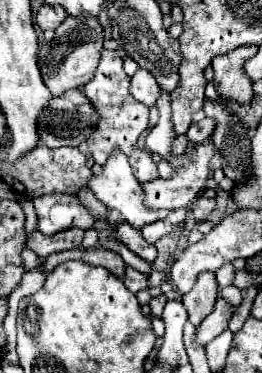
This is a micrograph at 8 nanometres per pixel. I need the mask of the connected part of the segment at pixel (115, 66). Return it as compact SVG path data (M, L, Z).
M103 50L101 62L99 62L99 68L97 68L95 76L87 84L81 86L81 92L85 94L85 98L91 100L95 112L99 114L99 124L97 124L95 132L91 134L91 138L87 140L95 162L99 166L103 166L107 156L109 156L109 152L111 152L111 148L119 146L129 156L129 164L139 182L145 182L145 180L151 180L153 176L159 176L157 174L157 165L153 162L151 152L141 150L137 146L139 136L149 126L149 108L145 108L145 104L137 102L129 94L129 76L125 74L123 60L115 50Z

